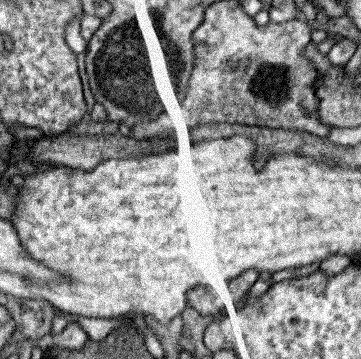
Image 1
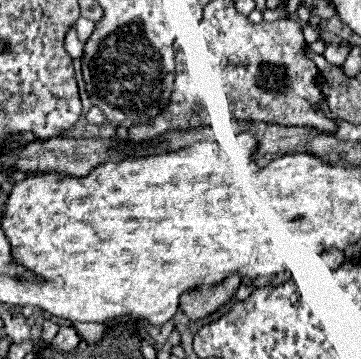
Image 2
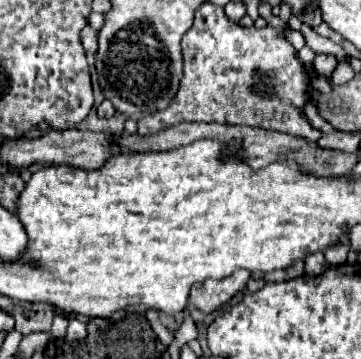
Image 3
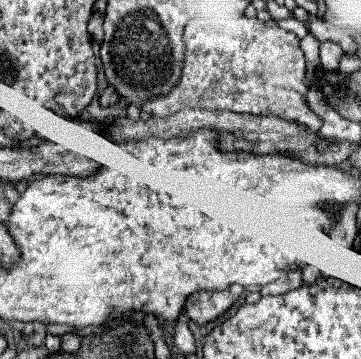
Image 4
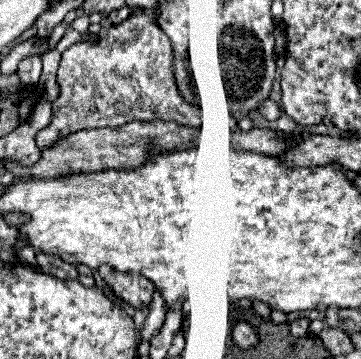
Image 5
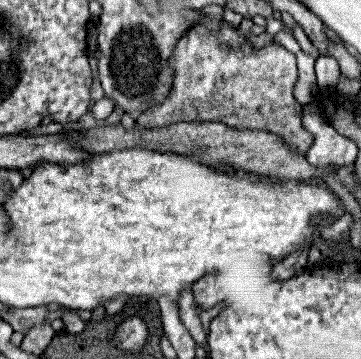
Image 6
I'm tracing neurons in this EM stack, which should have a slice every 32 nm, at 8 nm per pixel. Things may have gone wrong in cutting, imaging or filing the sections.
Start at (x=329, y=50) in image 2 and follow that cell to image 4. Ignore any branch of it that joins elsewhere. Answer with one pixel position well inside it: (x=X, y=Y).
(x=331, y=54)

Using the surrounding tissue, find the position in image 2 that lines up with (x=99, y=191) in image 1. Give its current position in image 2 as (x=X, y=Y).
(x=97, y=195)

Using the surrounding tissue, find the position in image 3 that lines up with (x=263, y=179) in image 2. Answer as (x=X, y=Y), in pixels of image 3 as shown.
(x=258, y=181)

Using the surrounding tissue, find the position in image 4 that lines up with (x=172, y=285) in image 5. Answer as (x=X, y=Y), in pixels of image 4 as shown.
(x=167, y=297)

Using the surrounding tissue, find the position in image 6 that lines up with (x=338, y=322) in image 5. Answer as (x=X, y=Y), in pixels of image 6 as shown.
(x=35, y=321)

